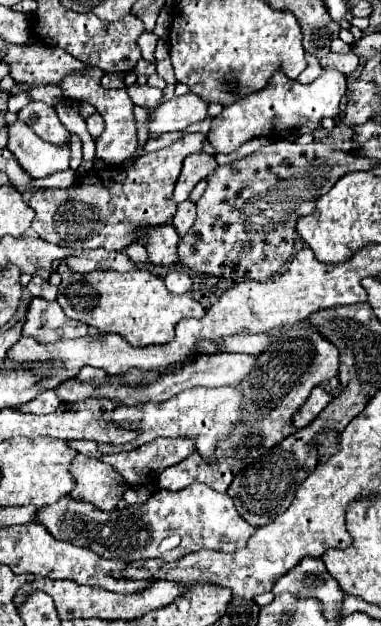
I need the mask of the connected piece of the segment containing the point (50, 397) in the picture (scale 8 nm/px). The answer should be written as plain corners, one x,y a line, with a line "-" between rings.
44,391
44,395
40,395
40,399
26,403
24,407
20,407
20,411
34,413
34,415
48,415
48,413
56,411
58,405
60,405
60,401
56,399
56,391

